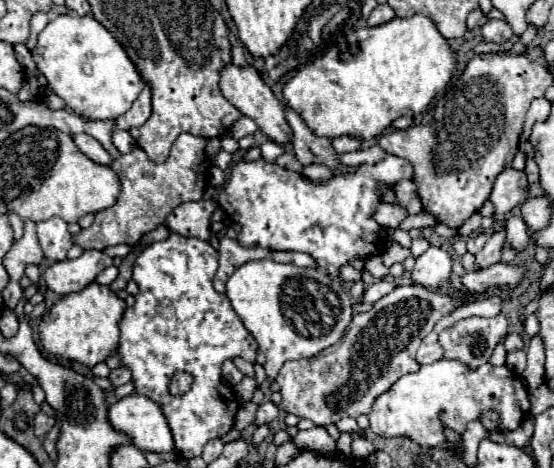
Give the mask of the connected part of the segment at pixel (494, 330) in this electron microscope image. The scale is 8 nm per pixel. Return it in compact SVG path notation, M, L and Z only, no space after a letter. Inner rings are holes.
M503 315L489 319L467 317L441 331L439 343L447 359L455 359L471 369L477 369L489 361L495 345L507 333L507 319Z

